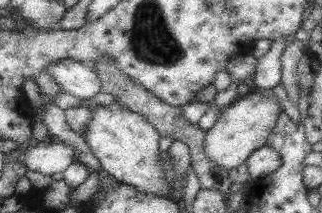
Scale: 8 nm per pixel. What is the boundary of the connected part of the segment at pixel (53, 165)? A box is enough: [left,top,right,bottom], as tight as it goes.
[18,138,74,174]

